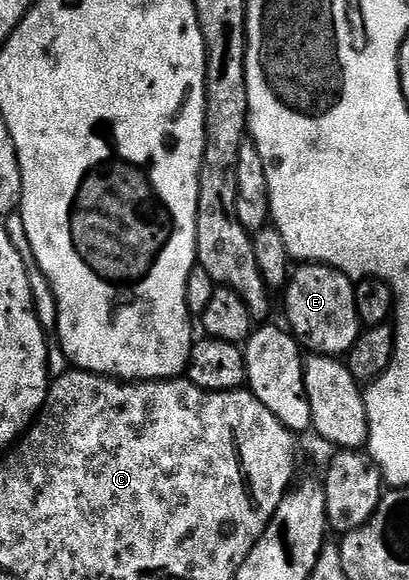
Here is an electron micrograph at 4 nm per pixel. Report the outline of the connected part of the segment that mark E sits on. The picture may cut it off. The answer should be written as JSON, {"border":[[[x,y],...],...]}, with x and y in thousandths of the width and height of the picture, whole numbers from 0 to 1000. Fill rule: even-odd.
{"border":[[[751,452],[714,467],[697,509],[699,557],[743,602],[785,614],[829,617],[868,595],[883,560],[868,526],[868,490],[856,476],[802,455]]]}

